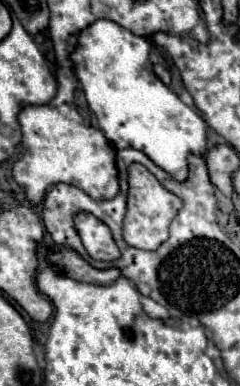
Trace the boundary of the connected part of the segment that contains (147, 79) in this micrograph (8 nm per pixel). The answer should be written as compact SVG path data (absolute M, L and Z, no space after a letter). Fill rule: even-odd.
M98 19L92 25L88 25L84 31L80 31L78 45L70 53L74 75L80 81L84 97L90 109L96 113L100 129L104 131L106 139L112 141L116 149L134 147L138 151L144 151L160 169L164 169L176 181L186 181L188 155L202 157L206 153L206 121L188 105L184 105L182 99L154 75L148 57L150 57L150 41L146 37L134 35L132 31L124 29L122 25L110 19Z

